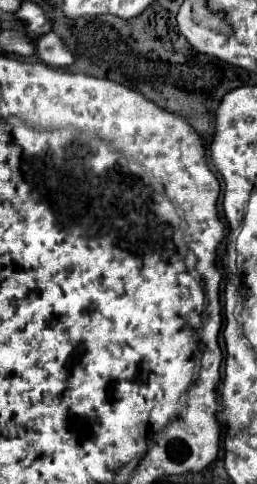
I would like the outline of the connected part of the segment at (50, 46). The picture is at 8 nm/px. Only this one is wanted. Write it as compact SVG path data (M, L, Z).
M55 32L43 34L35 40L35 54L43 64L53 68L67 68L73 64L73 54Z

